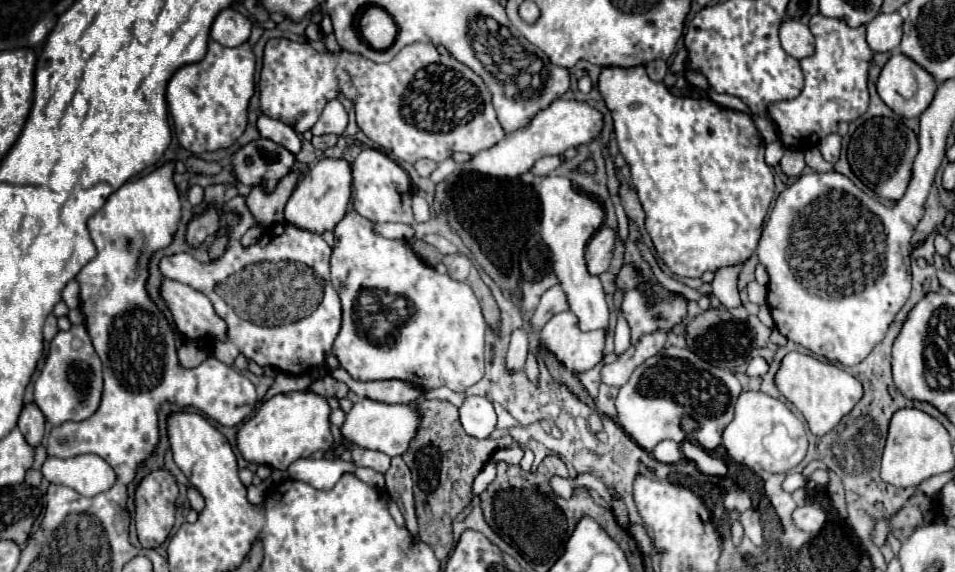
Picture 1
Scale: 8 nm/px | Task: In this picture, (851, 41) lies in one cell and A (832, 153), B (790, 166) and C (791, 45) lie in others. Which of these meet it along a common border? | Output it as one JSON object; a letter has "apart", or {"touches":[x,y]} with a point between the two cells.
{"A":{"touches":[825,136]},"B":{"touches":[794,148]},"C":{"touches":[814,43]}}

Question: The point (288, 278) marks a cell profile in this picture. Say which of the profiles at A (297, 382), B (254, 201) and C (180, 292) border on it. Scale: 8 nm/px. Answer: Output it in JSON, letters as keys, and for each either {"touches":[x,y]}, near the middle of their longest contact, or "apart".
{"A":{"touches":[293,374]},"B":{"touches":[274,224]},"C":{"touches":[209,300]}}

